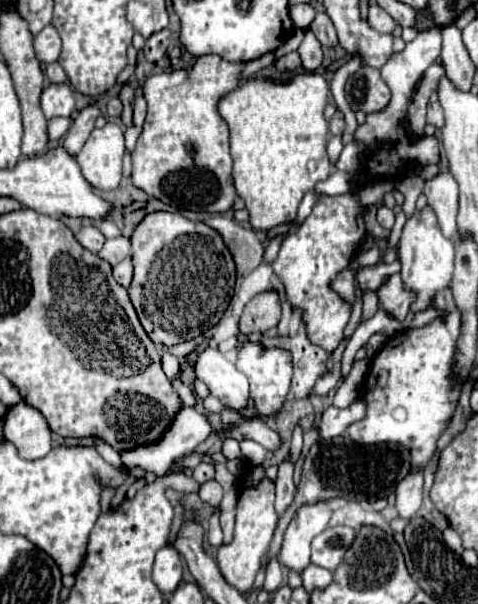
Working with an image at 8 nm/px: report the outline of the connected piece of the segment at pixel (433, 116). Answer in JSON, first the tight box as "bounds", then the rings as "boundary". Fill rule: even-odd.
{"bounds":[427,103,445,129],"boundary":[[[431,103],[431,105],[427,107],[427,123],[435,125],[435,127],[439,127],[439,129],[445,125],[443,109],[441,109],[441,105],[439,105],[439,103]]]}

